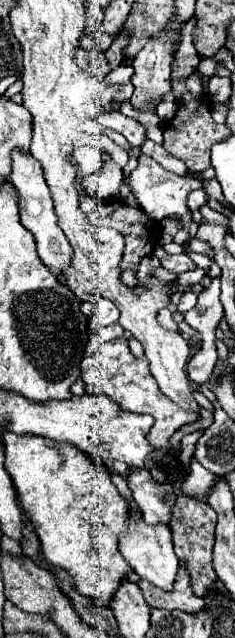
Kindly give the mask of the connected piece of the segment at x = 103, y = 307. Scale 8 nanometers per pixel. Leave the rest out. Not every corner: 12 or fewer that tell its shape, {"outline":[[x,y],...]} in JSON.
{"outline":[[98,301],[88,319],[90,331],[118,321],[112,301]]}

